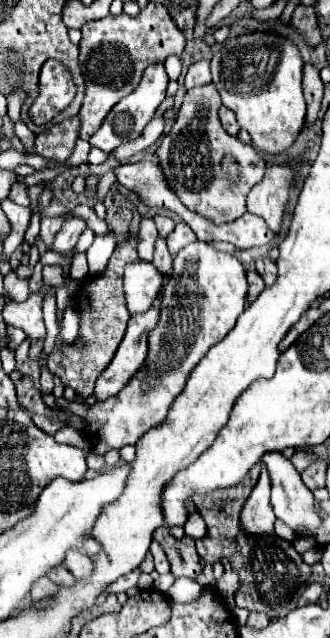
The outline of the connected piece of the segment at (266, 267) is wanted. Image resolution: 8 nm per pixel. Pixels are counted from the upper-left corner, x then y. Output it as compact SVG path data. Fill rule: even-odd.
M261 257L261 259L257 259L257 261L255 261L255 267L257 267L257 271L261 273L261 277L263 277L263 281L265 281L265 285L267 285L267 287L269 287L271 283L275 283L277 267L275 267L275 263L273 263L271 259Z

